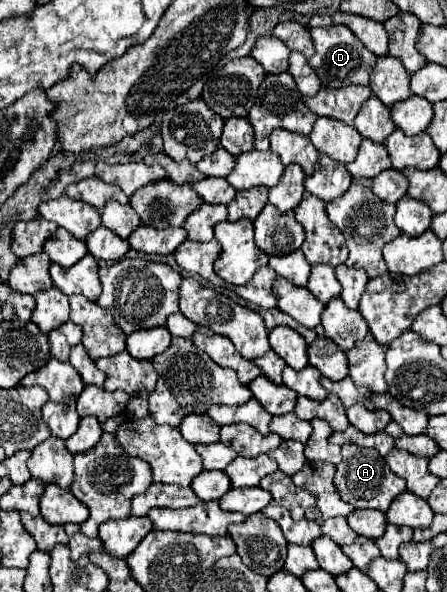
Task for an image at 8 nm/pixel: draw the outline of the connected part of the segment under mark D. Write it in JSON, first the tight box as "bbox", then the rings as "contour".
{"bbox":[309,26,377,88],"contour":[[[327,26],[327,28],[311,28],[311,38],[315,42],[315,56],[309,58],[309,64],[315,68],[319,80],[327,88],[345,88],[351,84],[369,86],[369,76],[375,66],[377,56],[369,52],[357,36],[345,26]]]}

